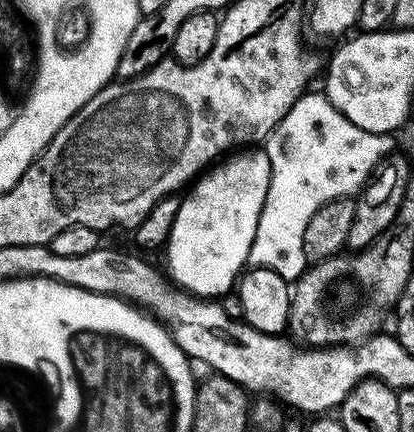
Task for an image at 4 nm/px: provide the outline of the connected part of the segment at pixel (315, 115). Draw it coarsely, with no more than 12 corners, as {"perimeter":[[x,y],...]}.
{"perimeter":[[306,93],[263,143],[253,267],[307,270],[305,230],[394,150]]}

